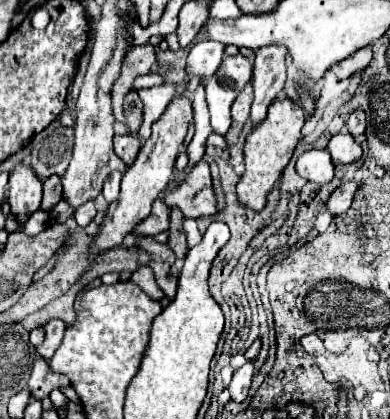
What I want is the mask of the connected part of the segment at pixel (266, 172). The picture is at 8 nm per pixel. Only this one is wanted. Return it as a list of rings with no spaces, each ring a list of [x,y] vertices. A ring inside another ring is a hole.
[[[290,98],[286,100],[274,100],[268,116],[252,128],[252,132],[246,138],[244,144],[244,162],[246,162],[246,172],[242,180],[238,182],[238,198],[242,204],[246,204],[252,210],[262,210],[266,204],[268,192],[274,188],[274,184],[280,180],[282,170],[288,166],[292,152],[300,140],[300,130],[304,126],[304,110]]]

